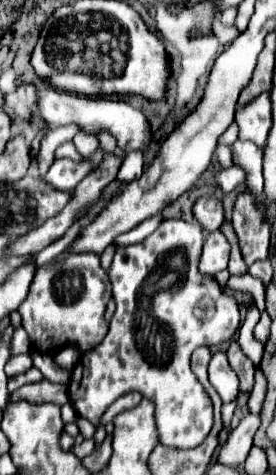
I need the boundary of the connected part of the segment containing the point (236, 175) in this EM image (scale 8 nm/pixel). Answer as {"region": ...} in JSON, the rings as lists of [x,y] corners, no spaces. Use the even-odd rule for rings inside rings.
{"region":[[[228,167],[228,169],[220,169],[214,179],[216,179],[216,185],[224,191],[224,193],[230,193],[234,189],[238,189],[242,183],[244,183],[244,171],[240,167]]]}

